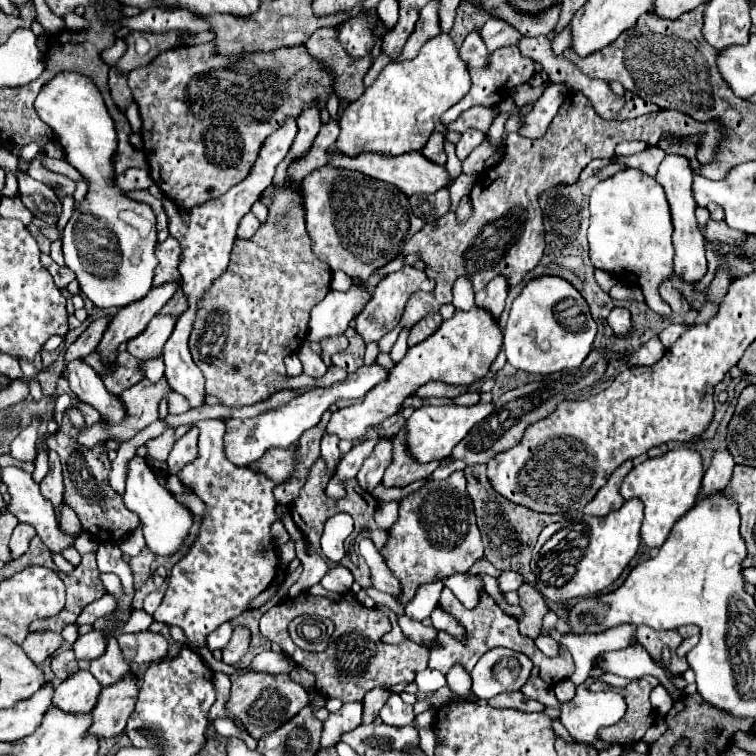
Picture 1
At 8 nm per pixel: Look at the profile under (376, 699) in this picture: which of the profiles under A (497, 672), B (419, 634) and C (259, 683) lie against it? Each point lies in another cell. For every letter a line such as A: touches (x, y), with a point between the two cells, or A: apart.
A: apart
B: apart
C: apart

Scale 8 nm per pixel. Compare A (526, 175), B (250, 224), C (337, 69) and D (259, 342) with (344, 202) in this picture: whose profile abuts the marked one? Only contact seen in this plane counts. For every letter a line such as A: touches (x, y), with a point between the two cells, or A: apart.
A: touches (410, 238)
B: apart
C: apart
D: touches (308, 232)

